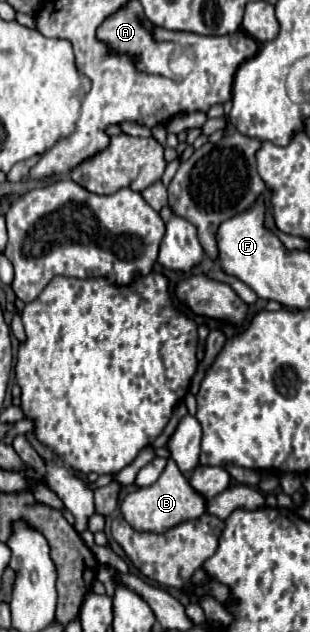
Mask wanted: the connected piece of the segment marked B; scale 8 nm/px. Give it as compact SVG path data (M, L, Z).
M168 460L168 466L162 472L162 476L158 478L158 482L154 482L152 486L146 486L146 488L136 488L134 492L130 492L122 500L120 510L132 528L146 530L146 532L162 532L162 530L168 530L168 528L184 522L184 520L202 516L206 510L206 500L202 494L196 494L196 490L192 490L190 482L178 470L176 462Z

